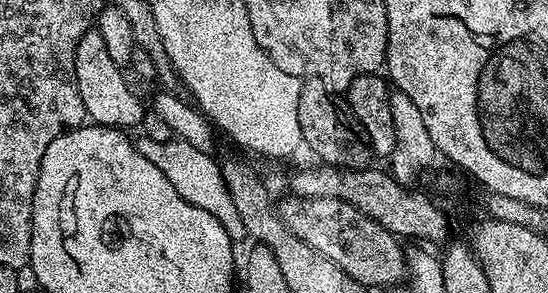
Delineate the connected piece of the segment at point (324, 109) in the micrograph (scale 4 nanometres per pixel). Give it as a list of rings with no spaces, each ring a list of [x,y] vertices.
[[[303,80],[301,94],[297,98],[297,122],[301,122],[304,145],[320,156],[324,165],[332,168],[358,170],[372,163],[373,153],[369,134],[357,122],[353,110],[342,95],[336,94],[320,80]]]

